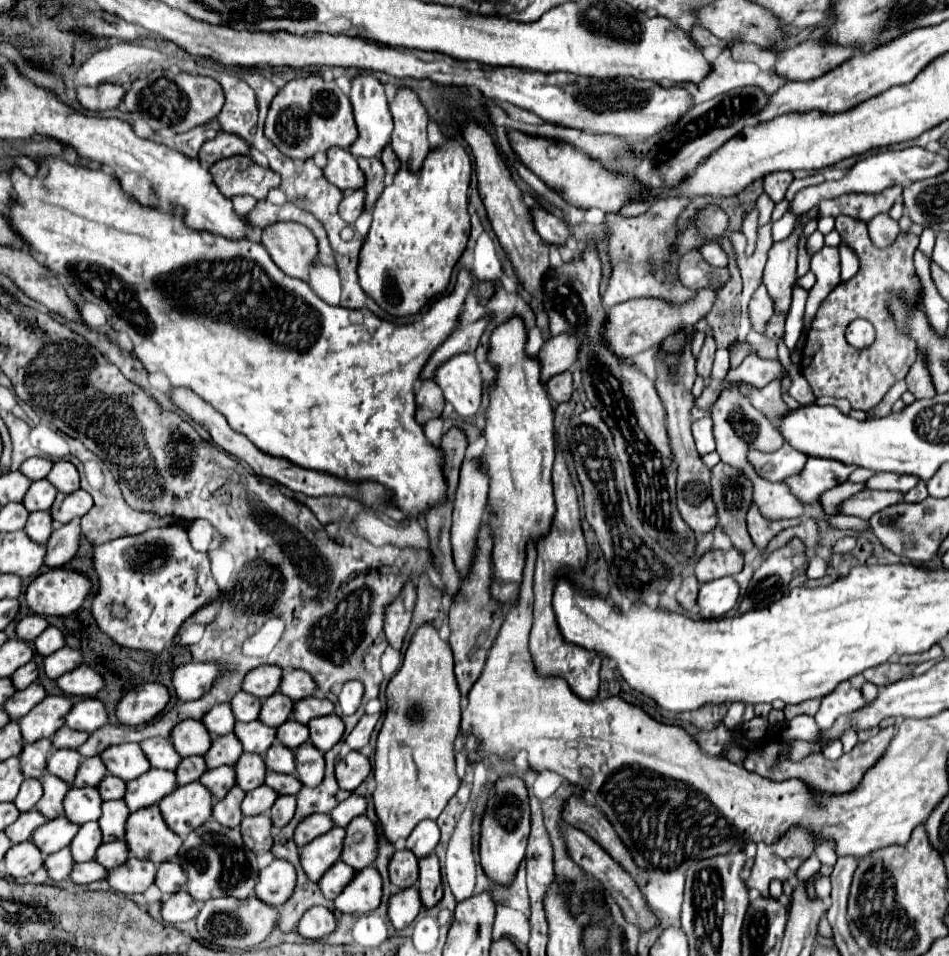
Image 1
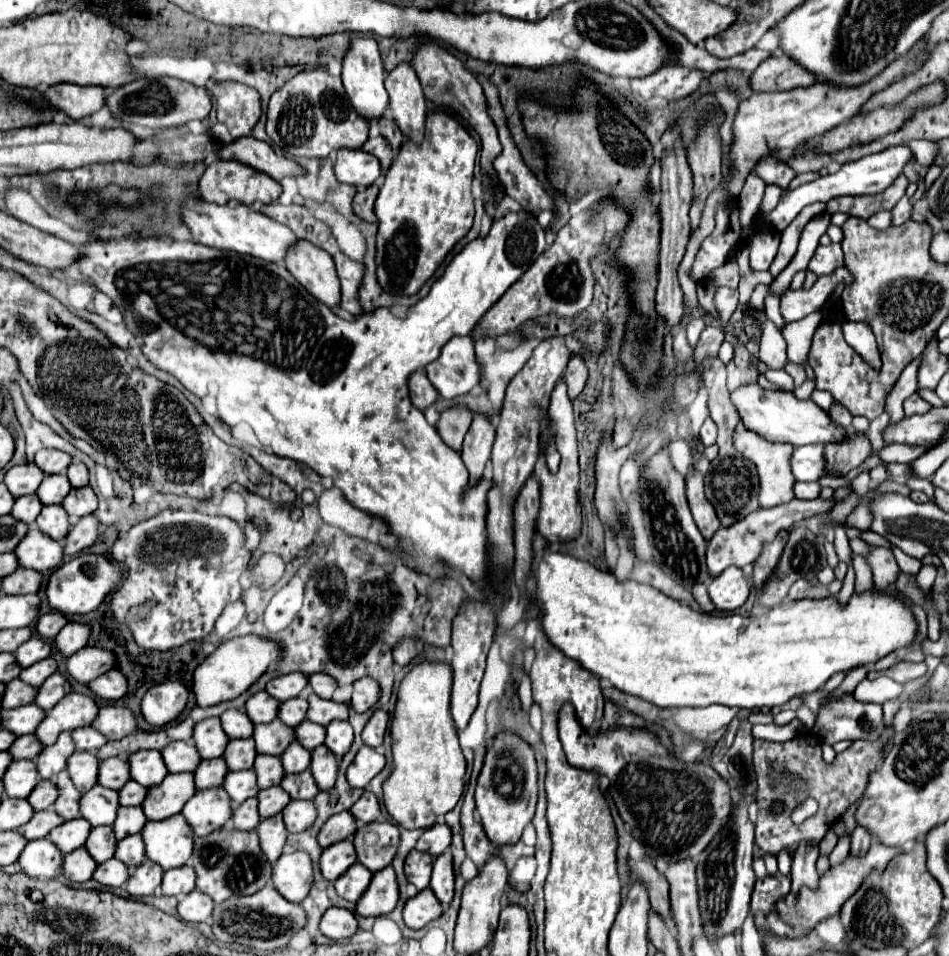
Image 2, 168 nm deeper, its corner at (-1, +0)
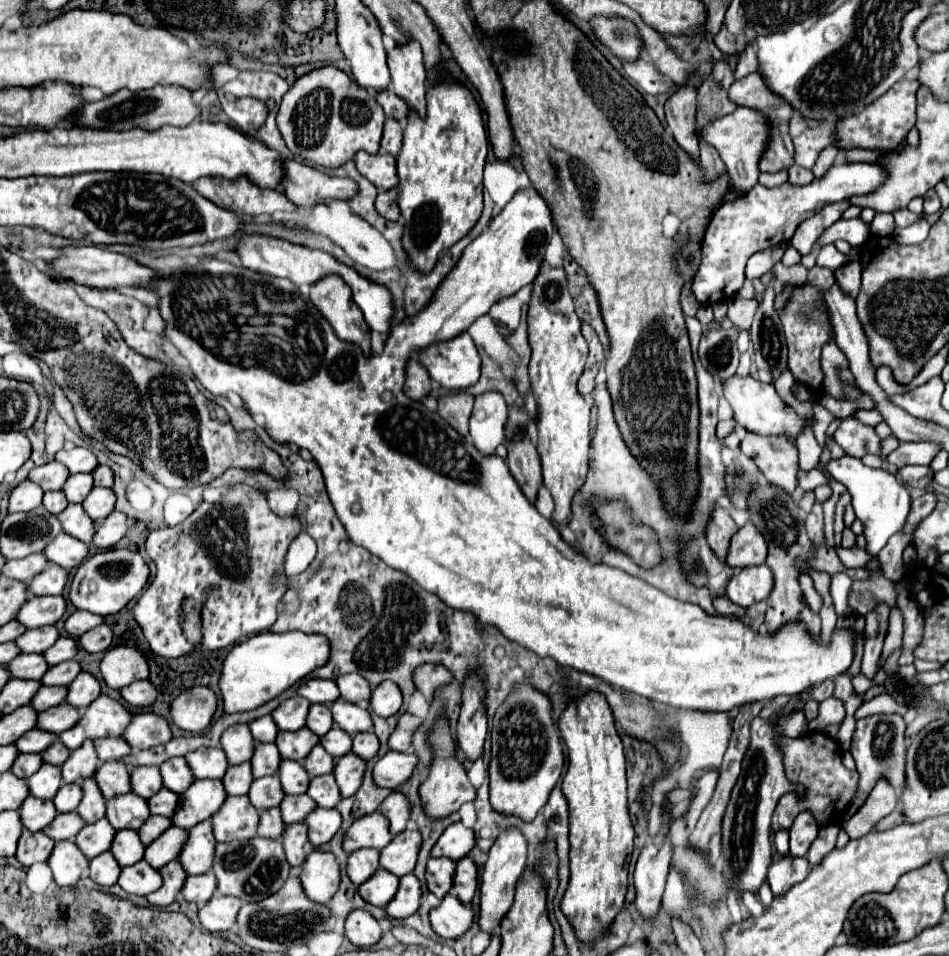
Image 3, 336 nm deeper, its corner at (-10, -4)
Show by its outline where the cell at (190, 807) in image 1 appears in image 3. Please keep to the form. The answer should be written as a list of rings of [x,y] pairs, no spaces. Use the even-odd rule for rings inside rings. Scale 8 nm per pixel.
[[[227,797],[225,805],[213,813],[211,823],[217,841],[247,841],[257,831],[259,813],[249,803],[249,797]]]

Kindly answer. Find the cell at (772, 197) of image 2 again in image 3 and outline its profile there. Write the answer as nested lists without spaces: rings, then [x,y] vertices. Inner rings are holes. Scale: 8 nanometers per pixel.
[[[793,165],[791,169],[789,169],[789,183],[791,185],[807,185],[807,183],[811,183],[815,177],[813,177],[813,173],[811,171],[807,171],[807,169],[803,169],[803,167],[799,167],[799,165]]]

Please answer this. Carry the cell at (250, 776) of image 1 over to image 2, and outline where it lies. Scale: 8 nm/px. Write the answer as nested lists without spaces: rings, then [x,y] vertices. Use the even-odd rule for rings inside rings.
[[[258,755],[254,763],[254,771],[258,775],[258,785],[260,789],[280,785],[284,779],[284,767],[280,757],[268,757],[268,755]]]

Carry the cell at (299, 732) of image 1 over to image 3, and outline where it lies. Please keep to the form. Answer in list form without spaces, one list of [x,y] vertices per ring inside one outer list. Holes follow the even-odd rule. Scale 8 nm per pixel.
[[[333,727],[329,729],[329,733],[325,733],[325,737],[319,737],[319,745],[325,747],[329,755],[341,757],[351,751],[351,735],[341,731],[339,727]]]

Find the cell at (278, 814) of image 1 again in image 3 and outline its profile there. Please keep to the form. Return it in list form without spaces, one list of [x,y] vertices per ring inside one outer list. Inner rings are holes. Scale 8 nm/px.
[[[313,809],[309,817],[303,821],[309,829],[309,843],[311,845],[323,845],[327,843],[337,829],[341,827],[341,815],[337,809]]]

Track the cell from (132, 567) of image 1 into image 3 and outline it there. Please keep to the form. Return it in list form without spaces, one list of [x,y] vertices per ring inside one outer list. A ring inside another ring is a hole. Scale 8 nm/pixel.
[[[235,485],[231,487],[219,503],[201,503],[183,523],[175,527],[165,527],[151,531],[145,539],[145,551],[157,565],[157,575],[139,595],[133,617],[143,629],[147,643],[155,655],[161,657],[181,657],[193,651],[197,645],[191,645],[181,631],[181,605],[187,597],[201,601],[201,631],[203,631],[203,649],[225,649],[237,643],[243,637],[257,635],[267,631],[277,619],[277,605],[287,591],[285,585],[273,589],[271,575],[283,569],[285,553],[293,537],[303,529],[303,523],[297,517],[281,519],[271,513],[265,493],[257,487]]]

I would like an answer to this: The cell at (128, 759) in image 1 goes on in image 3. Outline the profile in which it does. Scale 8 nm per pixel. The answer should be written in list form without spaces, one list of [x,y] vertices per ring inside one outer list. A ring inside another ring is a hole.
[[[173,757],[173,759],[165,761],[165,763],[161,763],[159,771],[161,771],[163,787],[167,787],[169,791],[173,791],[177,795],[183,793],[195,779],[183,757]]]

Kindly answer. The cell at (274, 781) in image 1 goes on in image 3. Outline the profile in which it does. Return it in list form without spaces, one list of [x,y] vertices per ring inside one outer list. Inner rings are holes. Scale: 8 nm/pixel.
[[[329,773],[329,775],[321,775],[321,777],[313,777],[311,783],[309,783],[309,789],[307,789],[307,795],[319,805],[319,807],[335,807],[339,801],[341,801],[341,795],[339,795],[339,787],[335,783],[335,777]]]

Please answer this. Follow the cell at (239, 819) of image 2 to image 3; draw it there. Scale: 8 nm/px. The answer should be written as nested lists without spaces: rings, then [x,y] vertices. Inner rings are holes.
[[[279,807],[263,809],[259,815],[261,815],[261,823],[259,823],[259,827],[257,827],[257,835],[259,835],[259,837],[271,837],[271,839],[281,837],[285,825],[283,825],[283,821],[281,821]]]

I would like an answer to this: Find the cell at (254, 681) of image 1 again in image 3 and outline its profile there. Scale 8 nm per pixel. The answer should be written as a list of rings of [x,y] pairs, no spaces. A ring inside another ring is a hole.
[[[309,679],[297,687],[297,695],[305,697],[309,703],[331,703],[339,699],[339,689],[335,681]]]

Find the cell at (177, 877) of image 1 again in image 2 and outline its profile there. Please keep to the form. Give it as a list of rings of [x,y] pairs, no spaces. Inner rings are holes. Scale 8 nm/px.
[[[184,865],[180,869],[170,869],[164,873],[162,879],[162,895],[188,895],[196,889],[196,873],[190,865]]]

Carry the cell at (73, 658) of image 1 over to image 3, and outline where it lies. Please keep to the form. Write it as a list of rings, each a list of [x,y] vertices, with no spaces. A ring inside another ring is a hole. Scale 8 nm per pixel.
[[[113,647],[101,659],[101,675],[107,687],[121,689],[133,681],[147,679],[149,667],[145,657],[131,647]]]

